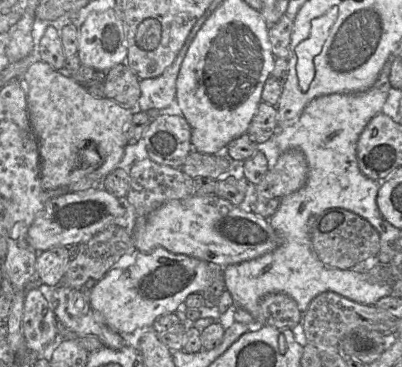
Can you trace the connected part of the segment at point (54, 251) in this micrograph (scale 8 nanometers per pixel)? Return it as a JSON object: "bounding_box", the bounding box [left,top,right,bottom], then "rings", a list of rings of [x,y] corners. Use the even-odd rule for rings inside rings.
{"bounding_box":[35,247,70,288],"rings":[[[52,247],[38,252],[35,271],[43,285],[54,288],[60,284],[70,261],[67,247]]]}

